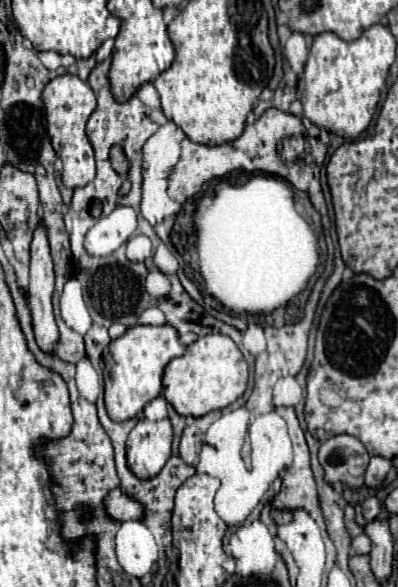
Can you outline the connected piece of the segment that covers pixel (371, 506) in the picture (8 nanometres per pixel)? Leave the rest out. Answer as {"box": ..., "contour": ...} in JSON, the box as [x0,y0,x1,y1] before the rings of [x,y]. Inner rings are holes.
{"box":[362,498,382,522],"contour":[[[366,498],[362,502],[362,514],[364,514],[366,522],[372,522],[380,514],[380,510],[382,510],[382,502],[378,498]]]}

